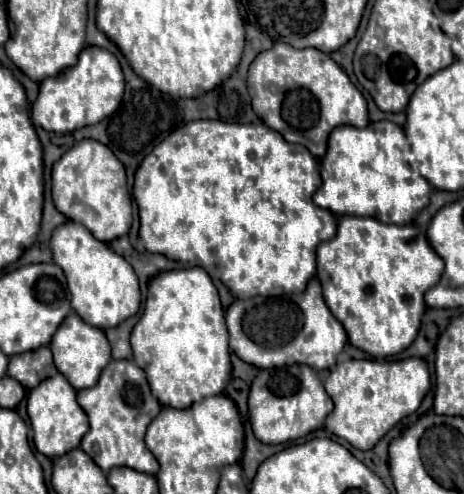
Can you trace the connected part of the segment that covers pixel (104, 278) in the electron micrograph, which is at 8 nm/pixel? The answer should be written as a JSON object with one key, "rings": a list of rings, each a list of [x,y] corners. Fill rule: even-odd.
{"rings":[[[65,221],[63,225],[55,227],[49,245],[53,251],[53,261],[65,271],[71,305],[85,323],[99,329],[109,329],[139,311],[141,291],[133,267],[107,243],[93,239],[87,227],[81,227],[81,223]]]}

